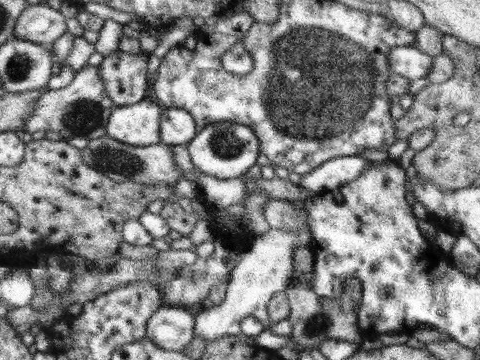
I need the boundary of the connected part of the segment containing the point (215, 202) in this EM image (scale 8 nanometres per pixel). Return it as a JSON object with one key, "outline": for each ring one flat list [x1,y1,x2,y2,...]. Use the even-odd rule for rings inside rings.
{"outline":[[201,172,197,183,201,184,204,196,208,203,212,203,213,207,226,208,233,204,241,204,246,192,246,183,249,178,235,177,231,179,219,179,212,175]]}

